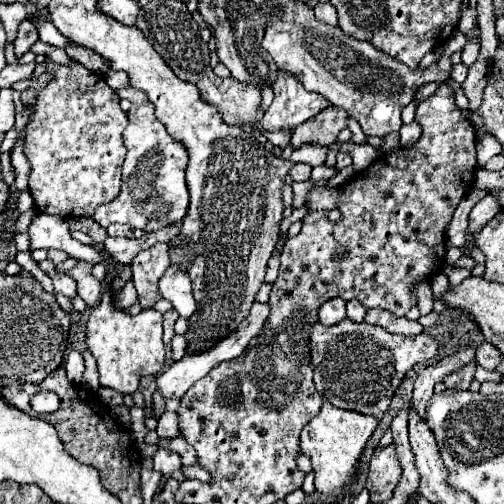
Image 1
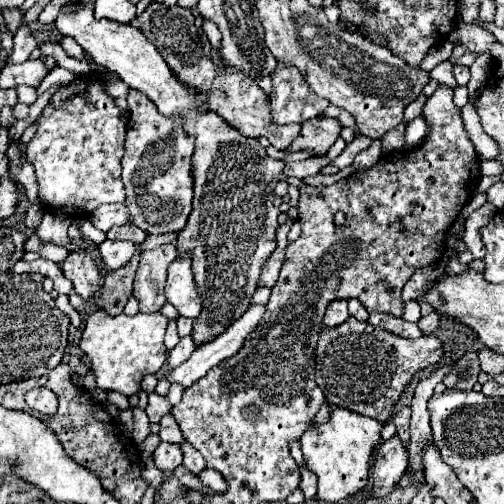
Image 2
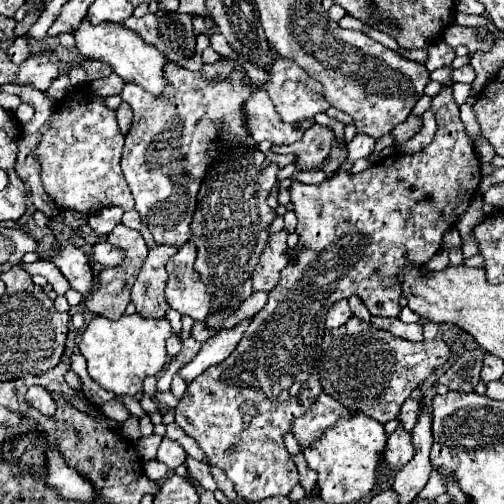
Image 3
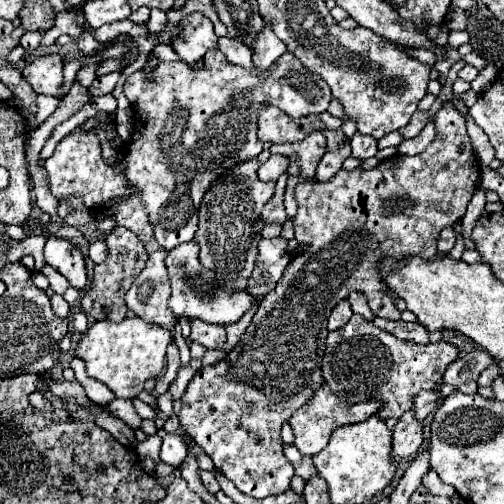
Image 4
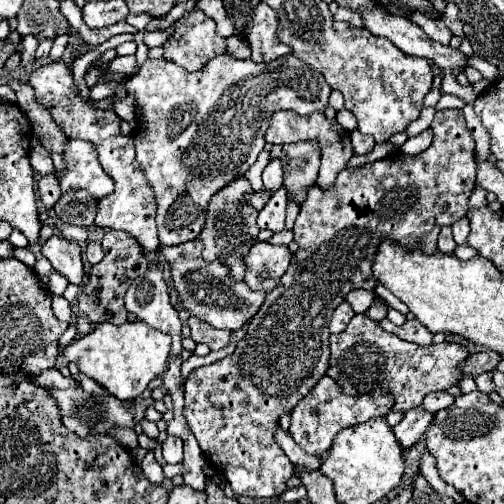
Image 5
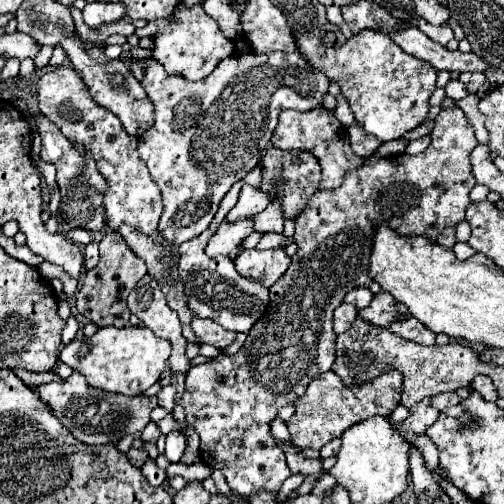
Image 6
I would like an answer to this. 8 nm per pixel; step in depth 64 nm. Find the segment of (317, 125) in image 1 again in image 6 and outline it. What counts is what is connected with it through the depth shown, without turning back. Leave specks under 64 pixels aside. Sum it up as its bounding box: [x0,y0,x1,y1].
[258,148,320,220]

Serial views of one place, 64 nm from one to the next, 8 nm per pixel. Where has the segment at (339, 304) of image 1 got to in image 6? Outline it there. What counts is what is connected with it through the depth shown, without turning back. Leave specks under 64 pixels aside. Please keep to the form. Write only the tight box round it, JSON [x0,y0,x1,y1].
[334,302,358,334]

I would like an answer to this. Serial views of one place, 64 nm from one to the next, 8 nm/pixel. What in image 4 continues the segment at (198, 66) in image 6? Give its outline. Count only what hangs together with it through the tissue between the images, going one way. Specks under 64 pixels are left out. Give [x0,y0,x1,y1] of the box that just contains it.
[172,14,218,66]

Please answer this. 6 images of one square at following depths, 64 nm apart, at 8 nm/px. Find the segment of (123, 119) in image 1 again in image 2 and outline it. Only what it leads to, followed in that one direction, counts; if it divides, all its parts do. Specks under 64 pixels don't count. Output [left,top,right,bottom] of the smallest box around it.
[26,76,126,218]

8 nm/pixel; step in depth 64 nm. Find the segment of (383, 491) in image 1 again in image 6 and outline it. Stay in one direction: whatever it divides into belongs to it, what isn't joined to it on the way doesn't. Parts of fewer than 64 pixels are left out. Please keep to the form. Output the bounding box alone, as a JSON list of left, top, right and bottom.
[402,398,440,434]

